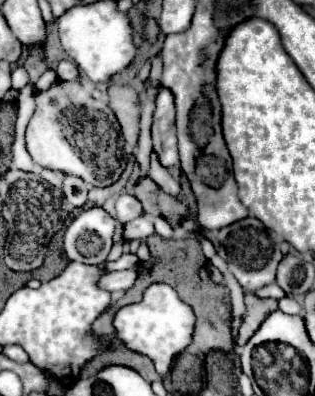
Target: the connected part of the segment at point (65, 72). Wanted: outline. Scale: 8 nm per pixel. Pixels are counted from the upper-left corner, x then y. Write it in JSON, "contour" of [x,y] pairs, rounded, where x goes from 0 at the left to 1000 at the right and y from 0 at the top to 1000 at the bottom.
{"contour":[[[187,154],[187,164],[181,164],[181,194],[194,205],[232,205],[232,199],[251,194],[251,179],[244,179],[232,154]]]}

